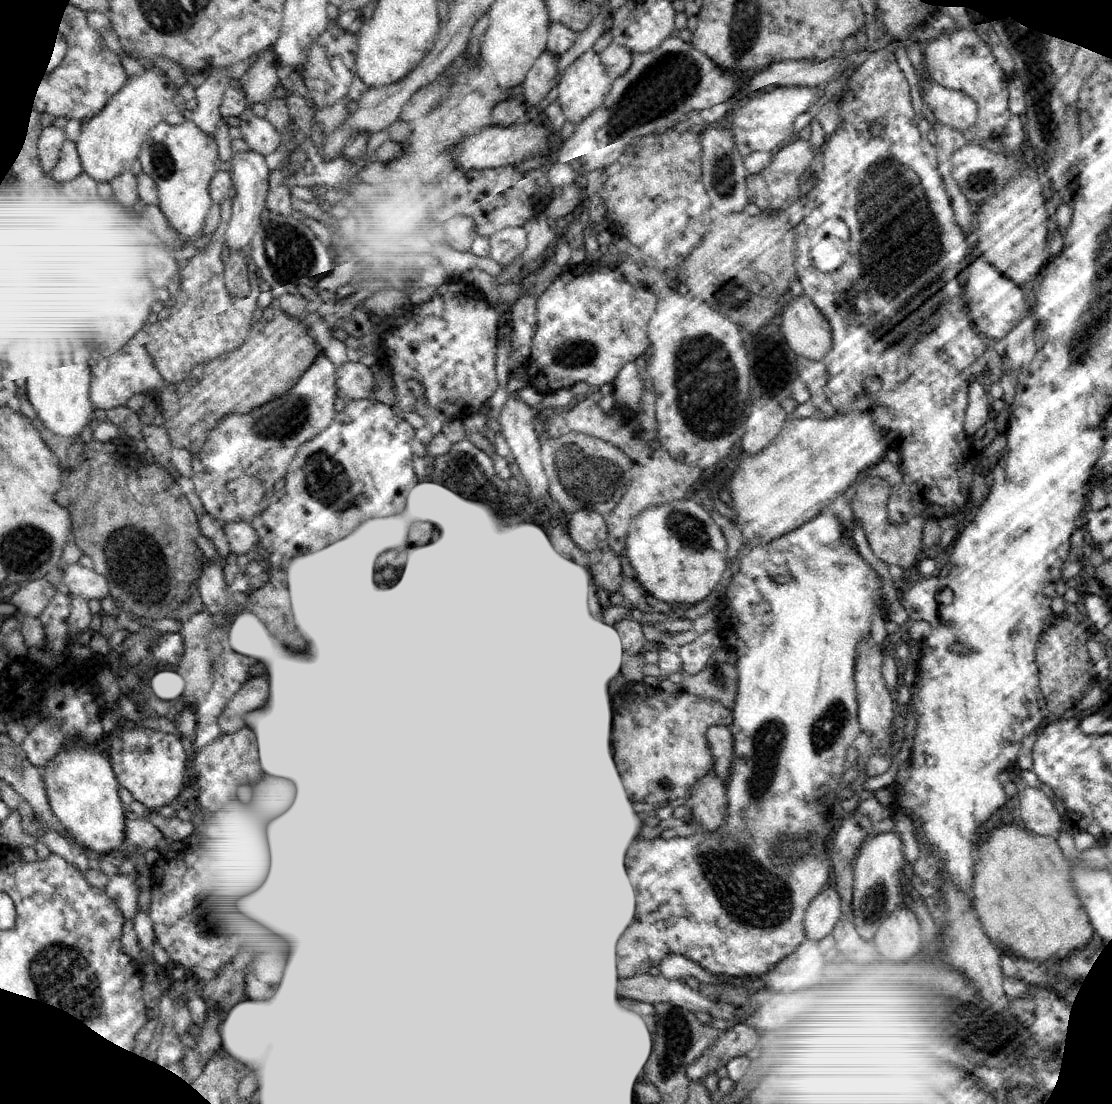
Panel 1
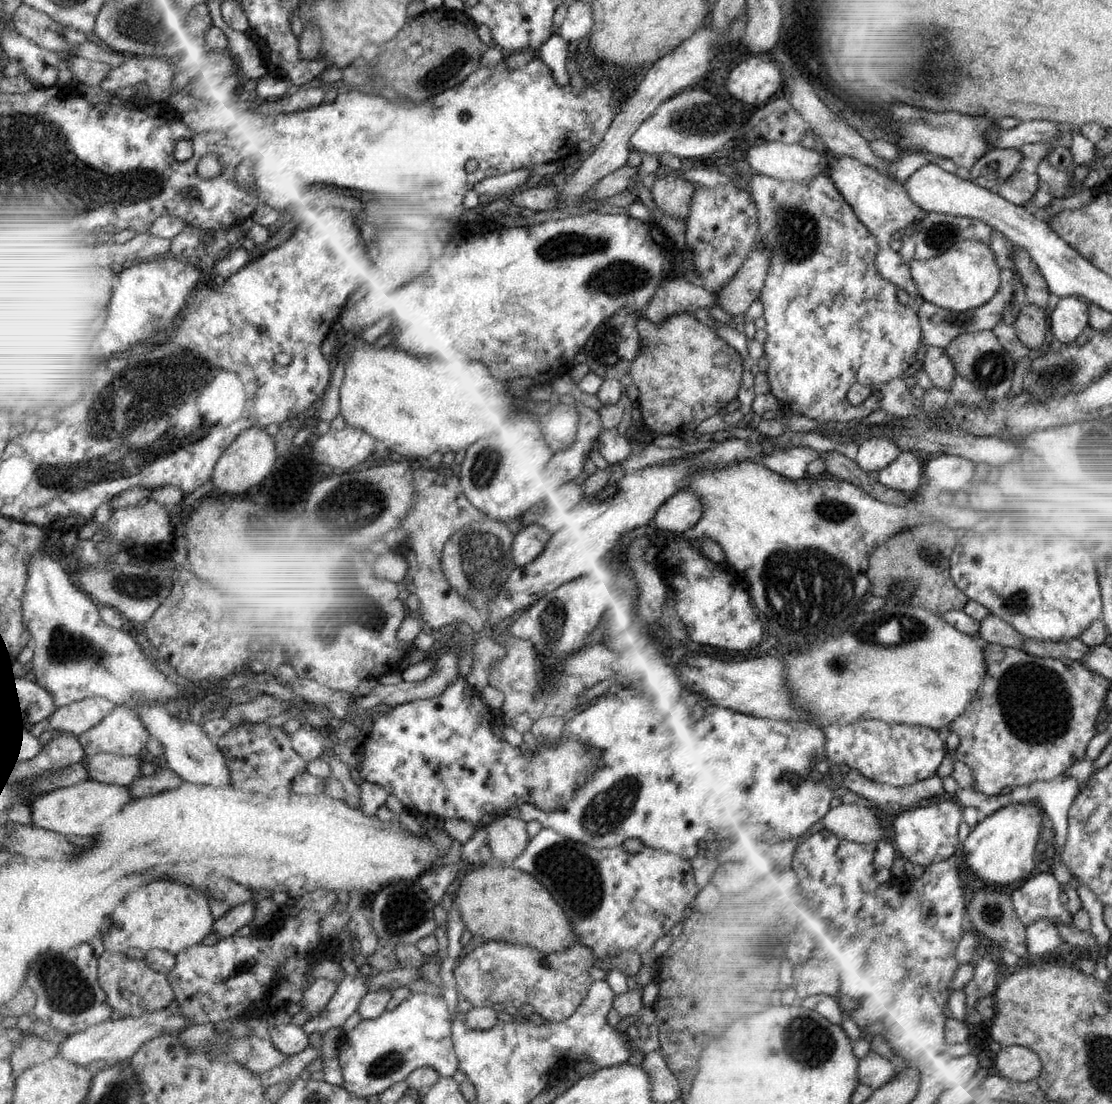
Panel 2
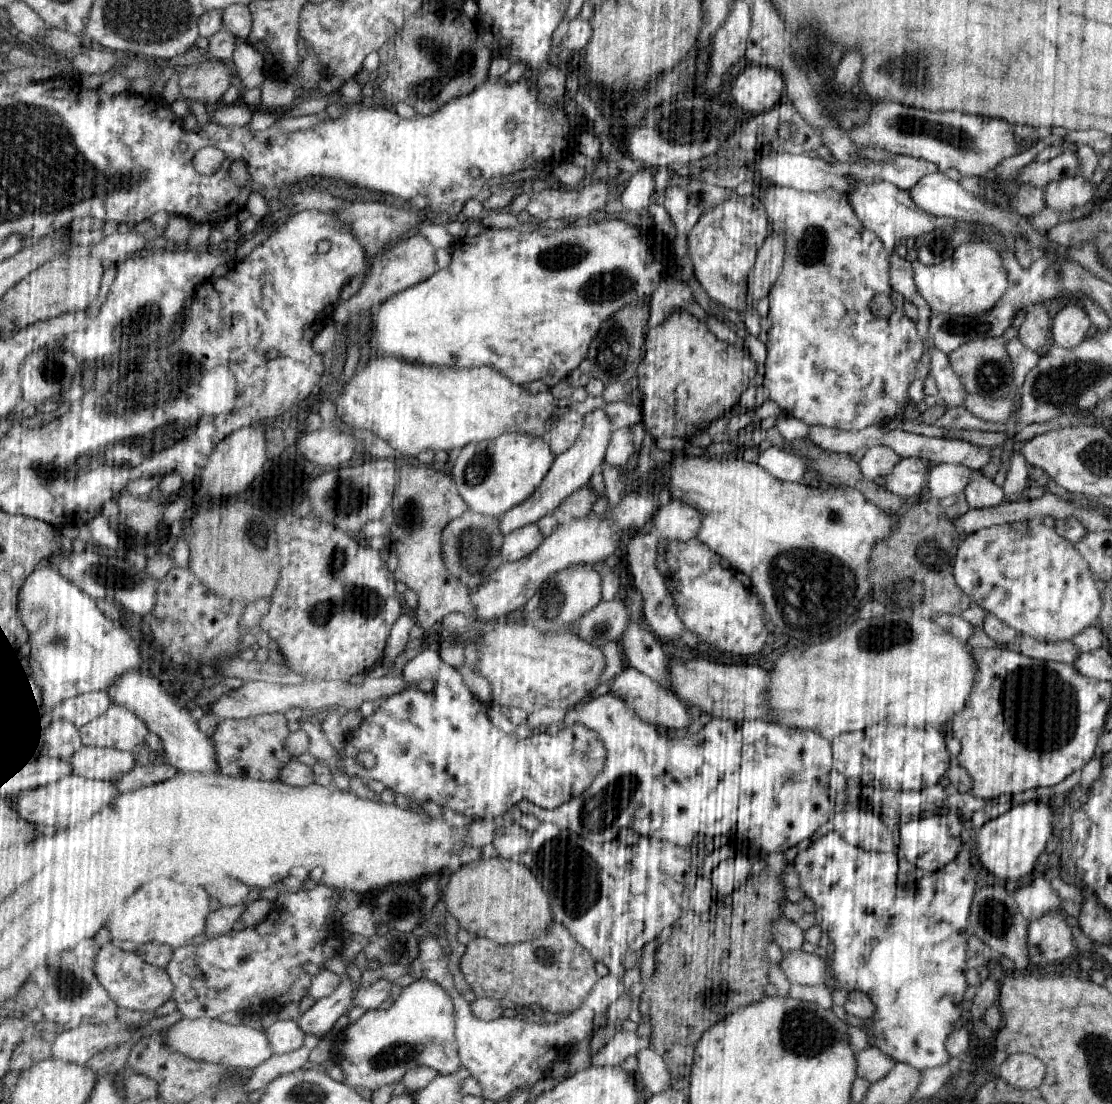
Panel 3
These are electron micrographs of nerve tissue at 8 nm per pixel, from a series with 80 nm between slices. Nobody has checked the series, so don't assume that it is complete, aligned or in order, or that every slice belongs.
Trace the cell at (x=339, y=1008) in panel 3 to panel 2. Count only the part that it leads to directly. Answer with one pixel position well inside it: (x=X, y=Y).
(x=351, y=990)

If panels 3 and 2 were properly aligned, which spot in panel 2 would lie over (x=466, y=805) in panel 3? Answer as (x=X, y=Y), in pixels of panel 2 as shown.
(x=470, y=811)

